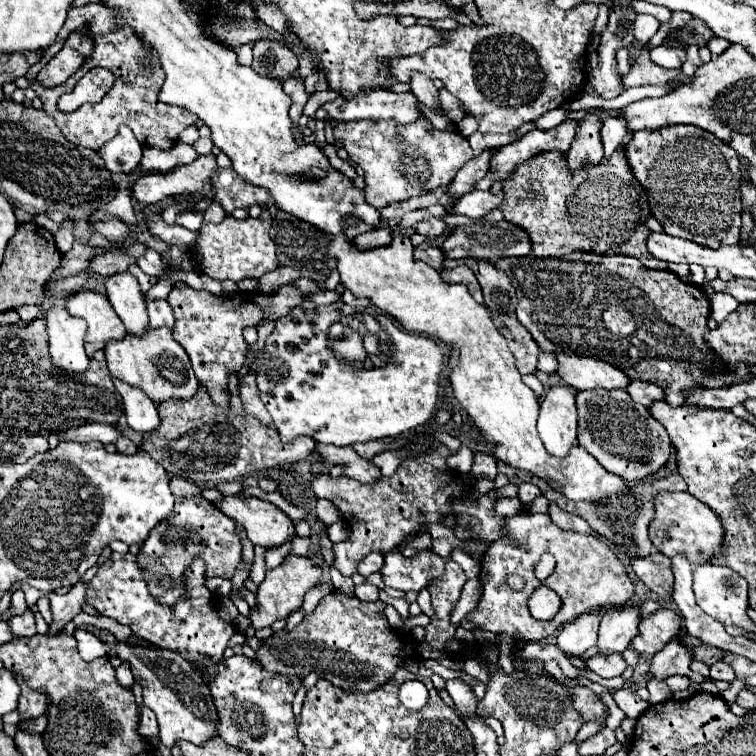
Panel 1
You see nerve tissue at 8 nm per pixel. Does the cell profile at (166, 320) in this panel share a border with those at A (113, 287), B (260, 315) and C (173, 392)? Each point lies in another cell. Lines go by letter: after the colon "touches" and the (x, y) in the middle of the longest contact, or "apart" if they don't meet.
A: touches (146, 310)
B: touches (172, 313)
C: touches (161, 326)

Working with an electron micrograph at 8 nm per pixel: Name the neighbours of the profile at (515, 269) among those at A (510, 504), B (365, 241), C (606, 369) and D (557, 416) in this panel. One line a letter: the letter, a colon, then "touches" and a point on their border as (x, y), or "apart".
A: apart
B: apart
C: touches (597, 358)
D: apart

